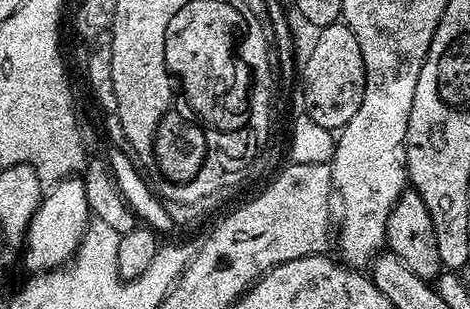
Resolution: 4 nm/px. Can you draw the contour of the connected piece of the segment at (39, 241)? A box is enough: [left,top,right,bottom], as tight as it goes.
[27,175,89,271]

